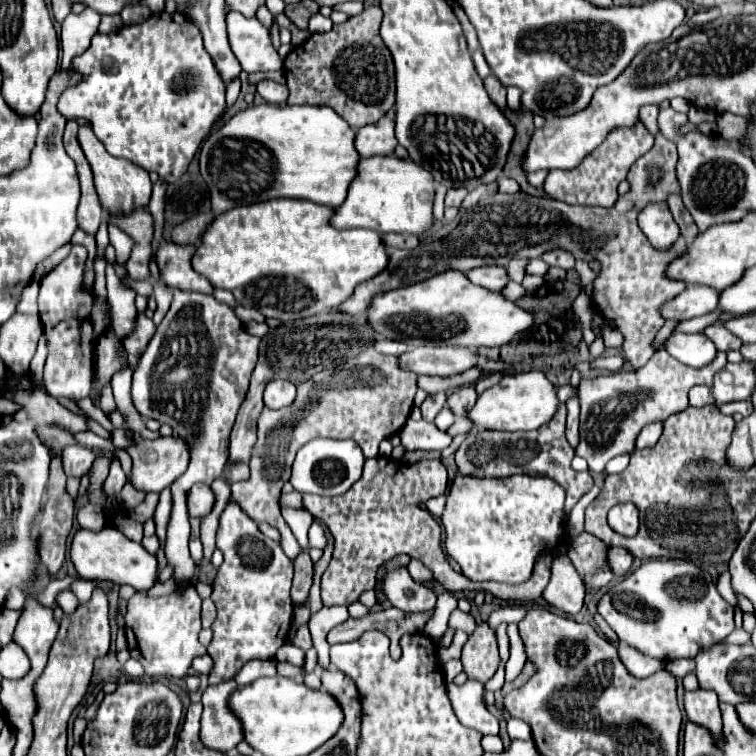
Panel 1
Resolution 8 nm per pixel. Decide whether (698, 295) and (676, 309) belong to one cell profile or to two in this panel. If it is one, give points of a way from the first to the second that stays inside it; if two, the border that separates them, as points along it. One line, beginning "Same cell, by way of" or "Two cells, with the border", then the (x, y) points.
Same cell, by way of (687, 298)

